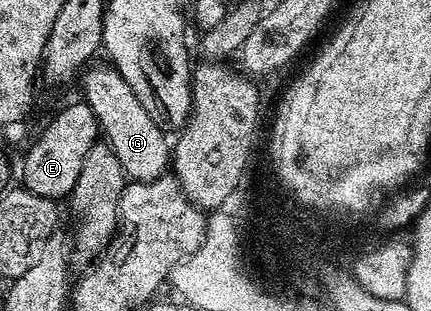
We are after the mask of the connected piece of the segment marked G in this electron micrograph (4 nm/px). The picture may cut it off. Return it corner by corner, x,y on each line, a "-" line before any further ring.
90,64
84,70
85,78
81,81
81,89
85,92
83,100
91,107
91,111
95,111
97,124
104,140
115,151
115,159
119,159
129,181
154,181
157,177
166,176
171,165
171,141
165,138
166,130
157,125
155,119
151,119
147,107
143,107
143,103
139,103
139,95
135,95
135,91
131,91
127,79
123,79
123,75
119,75
119,71
113,68
112,64
104,64

